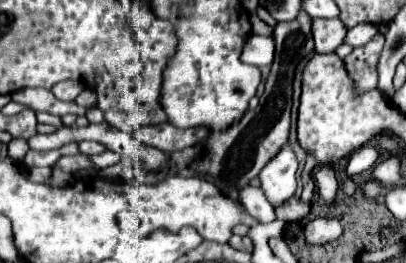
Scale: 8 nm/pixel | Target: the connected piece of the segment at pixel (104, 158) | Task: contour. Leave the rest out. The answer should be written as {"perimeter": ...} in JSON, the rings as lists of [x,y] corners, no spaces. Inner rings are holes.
{"perimeter":[[[104,151],[104,153],[100,153],[100,155],[94,155],[92,159],[94,159],[94,165],[96,165],[98,169],[106,169],[106,167],[110,167],[110,165],[120,163],[120,161],[122,161],[122,155],[118,155],[118,153],[114,153],[114,151]]]}

